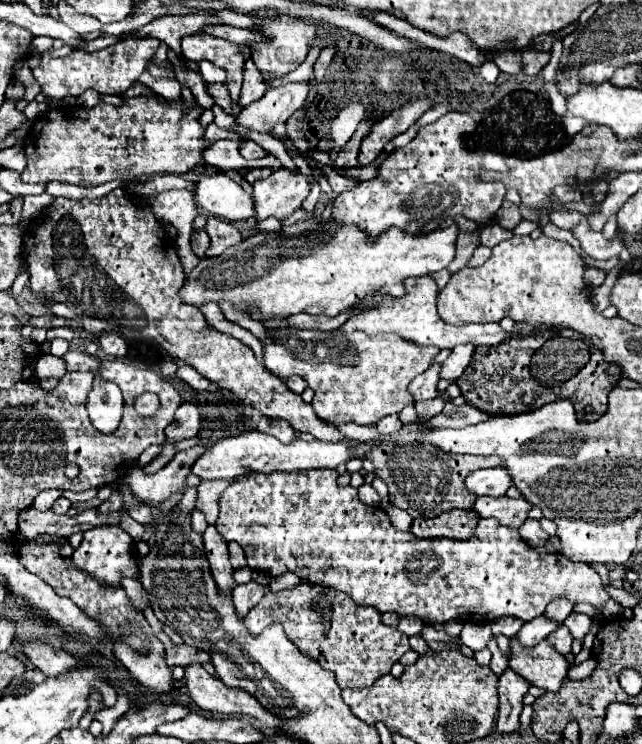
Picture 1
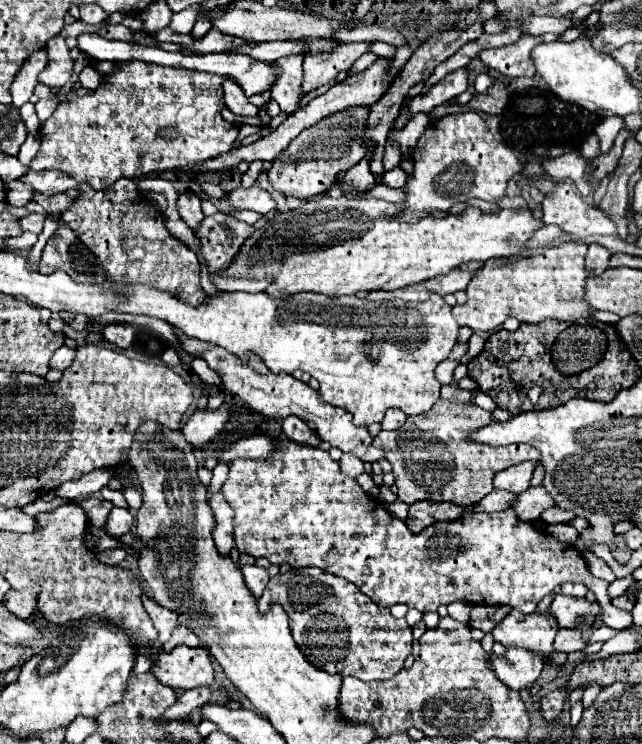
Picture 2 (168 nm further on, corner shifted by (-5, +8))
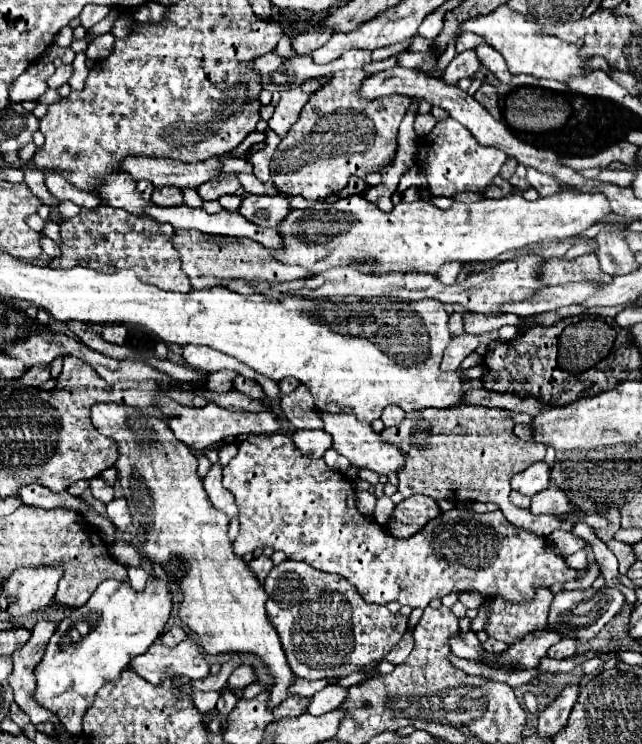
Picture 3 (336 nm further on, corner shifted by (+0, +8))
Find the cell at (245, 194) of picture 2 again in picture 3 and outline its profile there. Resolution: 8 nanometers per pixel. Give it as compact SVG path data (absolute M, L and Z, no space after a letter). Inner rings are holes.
M245 196L243 204L237 210L241 216L259 226L275 228L289 214L289 196Z

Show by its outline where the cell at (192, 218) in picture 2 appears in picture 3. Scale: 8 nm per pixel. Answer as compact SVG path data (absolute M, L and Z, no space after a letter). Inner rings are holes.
M173 186L157 188L153 192L153 202L159 206L179 206L179 204L183 204L183 192Z

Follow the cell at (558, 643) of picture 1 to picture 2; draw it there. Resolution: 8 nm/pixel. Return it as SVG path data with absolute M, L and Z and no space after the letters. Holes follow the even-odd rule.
M562 628L556 638L554 638L554 650L556 652L580 652L584 648L584 638L582 638L582 632L580 630L570 630L570 628Z

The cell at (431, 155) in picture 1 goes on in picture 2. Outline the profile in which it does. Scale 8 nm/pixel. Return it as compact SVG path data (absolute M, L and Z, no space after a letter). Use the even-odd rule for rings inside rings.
M478 112L452 114L430 122L414 148L414 174L404 186L406 210L398 216L402 222L414 222L434 212L448 210L456 202L480 198L496 202L504 196L506 182L524 168L518 154L500 144Z

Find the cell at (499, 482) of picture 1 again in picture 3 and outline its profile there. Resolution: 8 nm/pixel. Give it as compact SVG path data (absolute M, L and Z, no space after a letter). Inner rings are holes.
M535 462L533 466L525 468L523 472L517 472L511 478L511 488L525 496L533 496L547 486L549 486L549 466L545 462Z

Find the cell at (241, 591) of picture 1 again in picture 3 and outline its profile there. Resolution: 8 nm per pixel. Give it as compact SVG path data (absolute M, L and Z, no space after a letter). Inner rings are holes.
M259 556L259 558L253 558L253 560L249 562L249 568L251 568L251 572L257 576L257 580L263 582L263 580L267 578L267 574L271 572L273 562L271 562L271 558L267 558L267 556Z

